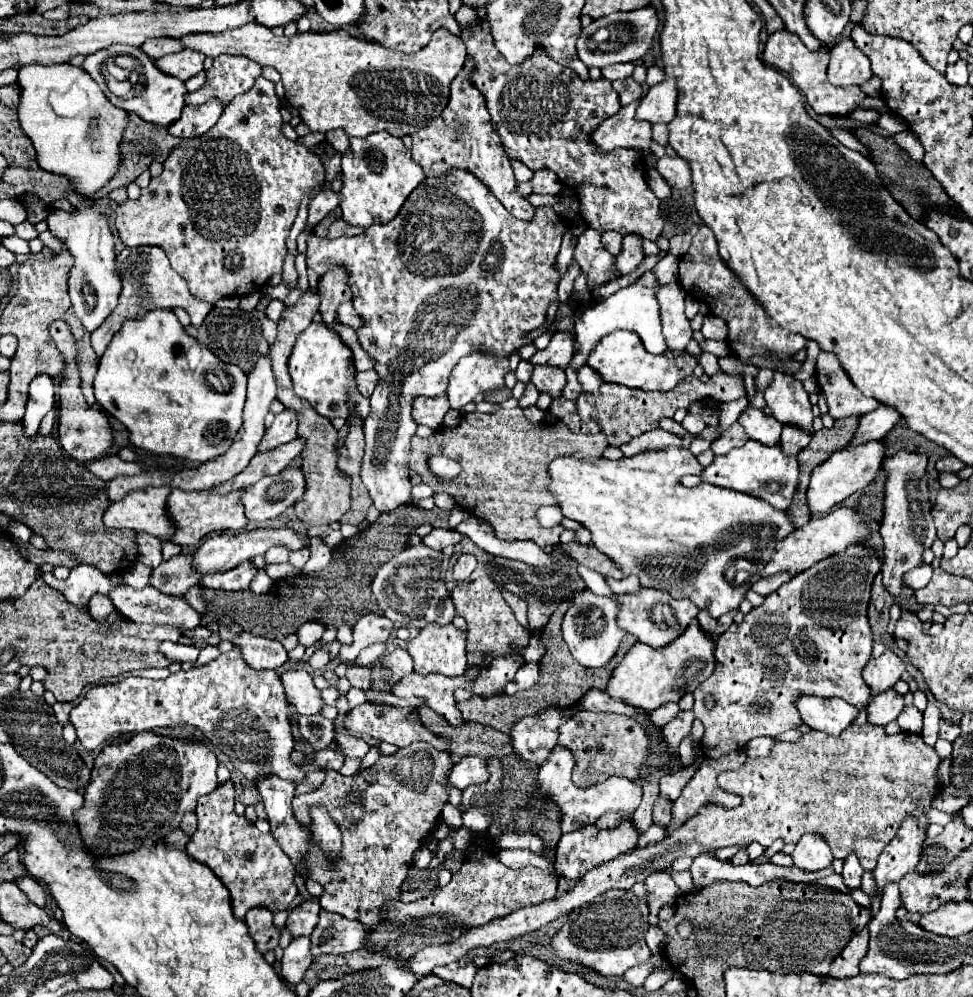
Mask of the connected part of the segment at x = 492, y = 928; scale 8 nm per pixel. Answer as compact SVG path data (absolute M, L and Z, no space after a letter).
M853 724L845 732L841 732L841 736L829 736L825 732L811 732L811 734L803 734L803 738L799 742L779 742L779 744L775 744L769 758L755 758L755 760L747 758L747 762L739 770L725 770L717 776L717 782L725 792L731 792L731 794L737 794L743 798L739 808L727 810L727 808L709 804L709 806L701 808L691 820L687 820L681 828L667 828L667 836L663 842L649 844L647 848L621 854L619 858L605 862L605 864L599 864L597 868L589 870L561 898L541 902L537 906L521 908L505 918L491 920L489 924L479 926L479 928L469 928L453 942L425 946L419 954L409 958L409 966L417 974L417 978L423 978L423 976L431 974L437 964L457 962L473 948L483 948L483 946L487 948L495 942L507 942L509 938L517 938L517 936L535 932L535 930L543 928L545 924L553 922L555 918L559 918L561 914L567 914L567 912L591 902L595 896L599 896L611 888L629 890L635 882L645 880L651 872L669 868L671 862L679 856L695 858L707 850L715 850L715 848L723 848L723 846L759 842L761 846L769 848L771 842L777 838L783 838L785 842L797 842L807 832L819 832L827 838L835 858L843 860L849 852L855 852L857 858L861 860L861 866L865 870L873 870L881 850L895 838L899 824L907 814L915 814L919 818L921 830L927 830L929 820L925 818L923 808L929 808L933 796L939 792L939 786L935 782L935 770L937 770L939 760L941 758L935 752L935 748L927 746L919 734L899 732L899 734L891 736L885 732L883 726L873 726L873 724L867 724L867 726Z

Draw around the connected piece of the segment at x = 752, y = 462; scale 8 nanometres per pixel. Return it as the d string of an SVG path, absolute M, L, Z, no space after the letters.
M747 440L743 446L733 448L725 456L717 456L701 476L685 476L681 484L685 486L697 486L701 482L709 482L721 488L745 492L757 498L767 500L771 506L787 510L793 502L793 496L799 488L799 462L797 456L785 456L781 444L765 446L757 444L757 440Z

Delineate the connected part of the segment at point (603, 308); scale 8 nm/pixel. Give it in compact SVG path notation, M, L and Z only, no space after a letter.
M645 270L633 284L629 284L627 288L617 290L607 300L597 302L597 304L589 304L589 306L583 306L583 308L577 310L577 314L575 314L575 334L577 334L579 350L575 352L573 360L569 362L569 368L565 370L567 372L567 386L565 386L565 392L563 392L565 398L575 400L579 396L579 392L581 392L581 386L577 382L579 368L587 364L587 356L595 348L595 344L603 336L607 336L615 330L633 330L633 332L637 332L643 340L645 350L651 352L651 354L661 354L661 352L667 350L665 340L663 340L663 332L661 332L661 314L659 314L657 288L661 288L661 284L659 284L655 272Z

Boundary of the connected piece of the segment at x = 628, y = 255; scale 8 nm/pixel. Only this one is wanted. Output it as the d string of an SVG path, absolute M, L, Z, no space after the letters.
M629 234L623 238L623 248L621 252L615 256L615 268L617 268L617 274L631 274L639 268L639 264L643 262L645 254L641 250L641 238L635 236L635 234Z

